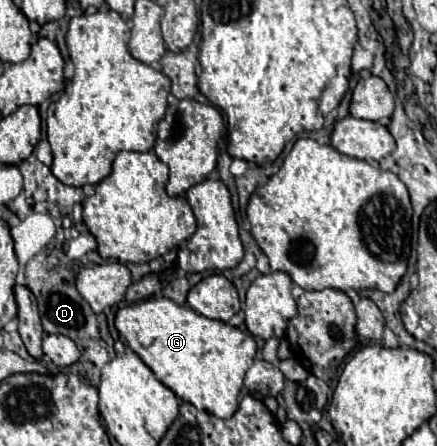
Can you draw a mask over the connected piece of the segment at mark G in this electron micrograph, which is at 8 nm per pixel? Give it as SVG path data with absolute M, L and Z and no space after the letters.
M168 298L139 300L120 308L115 326L156 378L180 400L216 418L228 418L236 412L244 374L252 366L257 351L250 334L226 322L200 316L189 305L180 306Z

